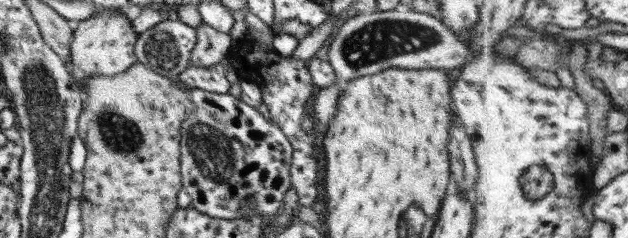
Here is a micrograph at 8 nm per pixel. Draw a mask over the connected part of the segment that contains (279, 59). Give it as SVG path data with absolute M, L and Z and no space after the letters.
M247 33L238 44L231 46L229 53L217 64L210 67L199 68L188 65L187 68L176 76L187 88L201 89L202 91L223 94L228 91L229 83L225 76L227 69L233 69L250 83L255 83L261 93L263 101L269 111L270 121L282 131L284 137L289 141L292 148L291 162L289 165L289 180L291 187L296 192L297 204L310 208L316 203L318 191L316 187L316 150L314 150L314 121L306 109L308 101L312 99L314 84L307 67L300 59L292 56L278 55L275 49L269 44L268 46L260 45L260 42L254 38L252 33Z

